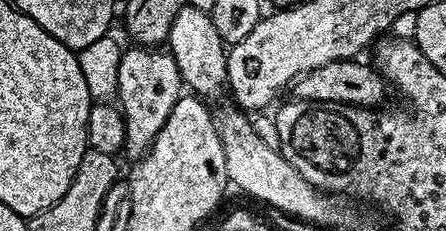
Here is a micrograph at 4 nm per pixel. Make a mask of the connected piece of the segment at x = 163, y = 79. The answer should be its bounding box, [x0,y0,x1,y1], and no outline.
[116,47,184,159]

